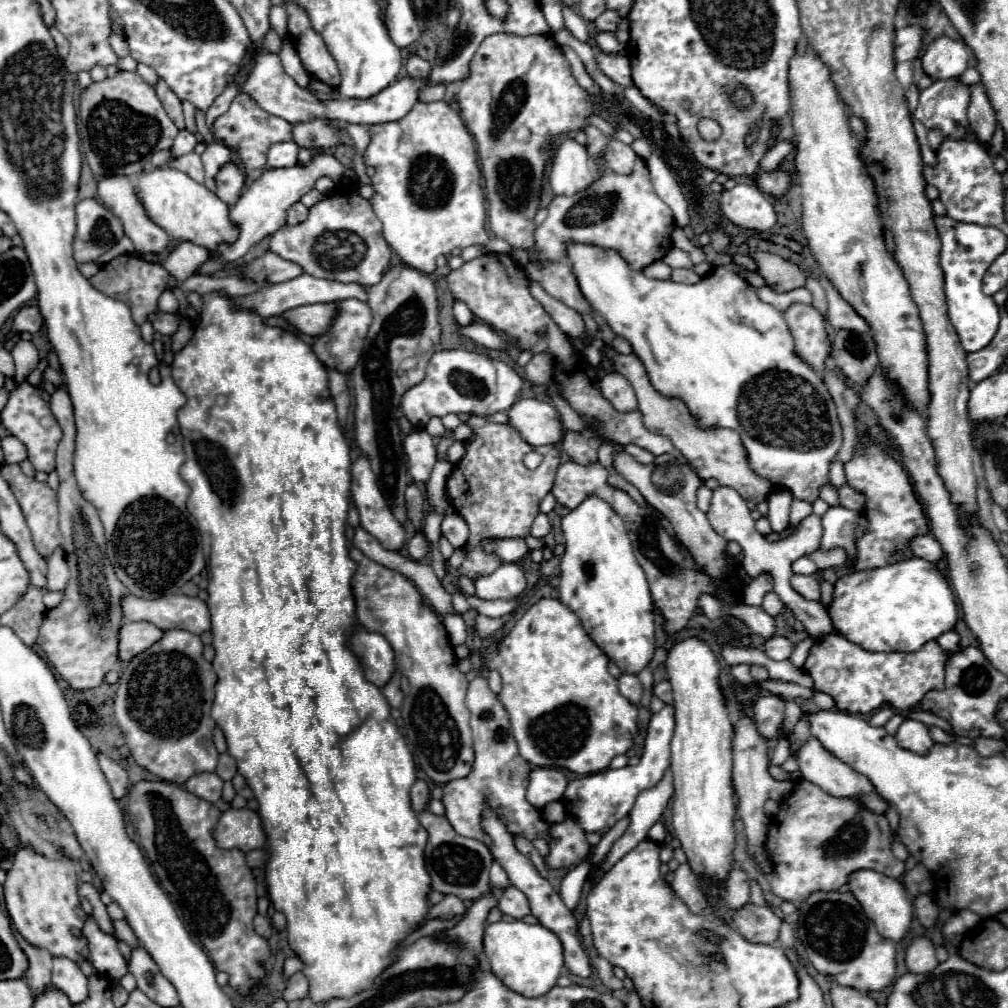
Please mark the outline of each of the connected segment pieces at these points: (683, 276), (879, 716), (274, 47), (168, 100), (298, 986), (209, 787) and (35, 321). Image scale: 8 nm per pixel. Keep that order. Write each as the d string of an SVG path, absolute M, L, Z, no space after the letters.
M674 269L670 279L676 283L698 283L700 275L696 275L692 269Z
M882 707L882 709L878 709L878 711L874 713L874 717L870 719L870 723L876 725L876 727L882 727L892 715L894 715L894 709L892 709L892 707Z
M270 29L266 35L264 35L264 39L262 39L262 47L264 49L268 49L268 51L272 51L272 53L278 53L280 51L280 37L278 37L278 33L274 31L274 29Z
M158 79L158 83L156 83L154 89L156 89L156 95L162 101L166 113L174 119L174 123L178 125L178 129L182 129L184 127L184 115L182 115L180 99L174 95L174 91L170 91L170 87L166 87L166 81L164 79Z
M298 971L288 979L288 987L284 991L284 1001L298 1001L306 995L308 995L308 979L302 971Z
M198 773L198 775L192 775L184 783L184 787L190 793L194 793L210 803L214 803L222 797L222 785L224 785L224 781L216 773Z
M26 305L26 307L22 307L22 309L16 311L14 321L12 321L12 329L14 329L16 333L22 333L22 331L36 333L36 331L40 331L42 321L44 321L44 319L42 319L38 307Z

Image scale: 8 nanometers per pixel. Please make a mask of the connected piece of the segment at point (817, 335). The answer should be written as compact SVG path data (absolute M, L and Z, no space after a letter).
M794 303L784 313L784 319L792 331L796 353L816 371L824 369L824 361L830 353L828 333L824 317L818 309L804 303Z

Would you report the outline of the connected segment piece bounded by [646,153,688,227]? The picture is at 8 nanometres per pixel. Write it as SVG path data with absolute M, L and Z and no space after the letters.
M650 155L646 159L646 165L650 169L650 177L652 177L652 185L656 195L672 209L674 213L674 221L678 227L684 227L688 223L688 207L686 207L686 199L676 183L676 179L672 177L668 165L664 163L662 157L658 155Z

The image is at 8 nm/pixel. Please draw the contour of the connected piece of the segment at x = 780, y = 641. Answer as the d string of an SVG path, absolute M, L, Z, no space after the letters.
M776 635L776 637L772 637L772 639L768 639L764 643L764 653L774 661L788 659L792 655L792 651L794 651L794 643L790 639L786 639L786 637Z

